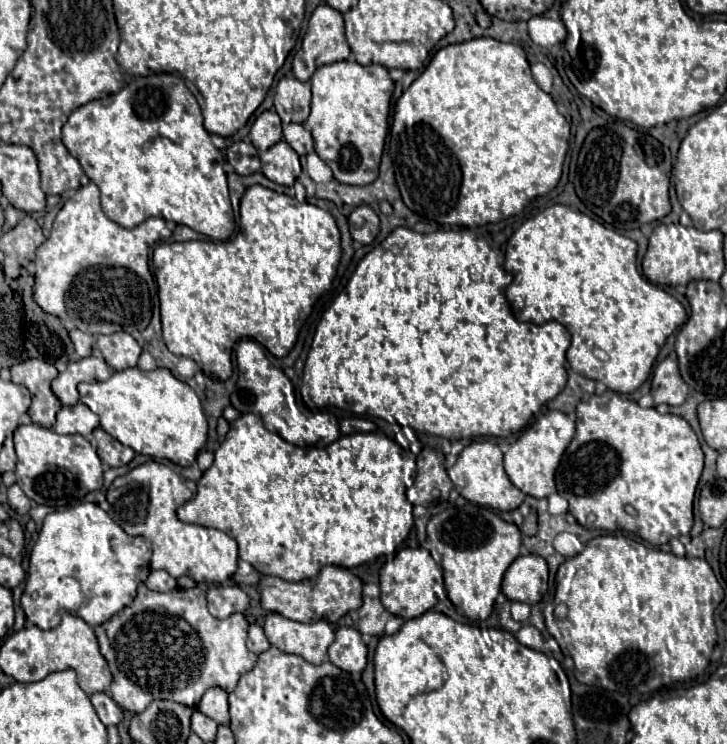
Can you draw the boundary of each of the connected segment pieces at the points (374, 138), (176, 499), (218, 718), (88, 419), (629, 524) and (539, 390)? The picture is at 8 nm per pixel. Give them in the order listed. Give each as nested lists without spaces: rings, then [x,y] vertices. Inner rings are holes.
[[[338,61],[318,67],[310,79],[312,111],[304,129],[314,137],[318,157],[332,169],[334,179],[346,185],[368,185],[378,177],[378,165],[388,133],[390,99],[394,83],[382,65],[358,65],[356,61]]]
[[[148,461],[144,465],[138,465],[130,473],[116,477],[106,495],[110,503],[108,515],[128,535],[140,535],[152,543],[152,569],[166,569],[176,579],[188,575],[196,583],[214,585],[228,581],[236,573],[238,545],[228,533],[212,527],[188,525],[176,517],[176,509],[190,501],[194,493],[164,463]]]
[[[210,687],[202,701],[198,703],[198,711],[202,711],[204,715],[212,717],[216,723],[228,723],[230,713],[228,713],[228,693],[220,687]]]
[[[78,403],[74,407],[62,407],[58,411],[54,431],[60,435],[78,433],[78,435],[88,437],[98,425],[100,425],[98,415],[92,413],[84,403]]]
[[[606,391],[602,395],[590,395],[586,401],[580,401],[578,407],[576,407],[576,417],[578,417],[576,419],[576,435],[570,441],[568,449],[566,449],[566,457],[562,455],[560,467],[556,471],[556,487],[558,487],[558,493],[564,499],[568,499],[568,503],[570,503],[570,509],[568,511],[576,517],[576,521],[582,527],[586,527],[586,529],[606,529],[606,531],[628,531],[628,533],[636,533],[644,541],[648,541],[652,545],[662,545],[662,543],[668,543],[672,537],[688,535],[690,529],[692,529],[692,521],[694,521],[692,519],[692,501],[694,501],[694,493],[696,493],[696,487],[698,487],[698,479],[700,479],[702,467],[704,467],[704,453],[700,449],[698,437],[692,431],[690,423],[684,417],[680,417],[680,415],[672,415],[672,413],[660,415],[654,407],[644,409],[636,401],[622,399],[616,391]],[[628,505],[632,505],[636,513],[628,513]]]
[[[398,227],[394,229],[382,245],[374,247],[356,267],[352,273],[346,289],[336,297],[336,301],[328,307],[322,315],[312,347],[306,357],[303,369],[303,379],[300,393],[304,403],[310,409],[323,409],[326,405],[346,407],[350,405],[357,416],[370,416],[384,419],[389,423],[410,426],[416,431],[438,435],[444,439],[474,439],[477,437],[507,438],[518,431],[522,431],[530,419],[542,409],[542,405],[554,399],[566,385],[566,349],[570,347],[570,333],[558,321],[548,321],[544,325],[530,325],[520,323],[510,313],[510,307],[504,297],[504,289],[512,283],[512,273],[504,269],[504,255],[502,252],[477,237],[470,229],[460,230],[438,229],[436,233],[420,235],[412,229]]]

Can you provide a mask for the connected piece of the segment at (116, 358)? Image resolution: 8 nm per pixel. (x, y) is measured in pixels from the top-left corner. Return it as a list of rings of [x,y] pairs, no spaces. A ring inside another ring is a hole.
[[[114,333],[114,335],[98,335],[96,347],[102,353],[104,361],[114,371],[124,371],[128,367],[136,367],[138,357],[142,353],[136,339],[128,333]]]

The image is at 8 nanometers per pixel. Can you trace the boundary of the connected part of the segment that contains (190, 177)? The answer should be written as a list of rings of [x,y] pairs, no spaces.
[[[152,73],[148,77],[138,77],[134,81],[130,81],[122,91],[104,97],[104,99],[96,99],[90,101],[82,107],[78,107],[68,121],[62,127],[62,143],[68,147],[68,151],[80,161],[84,173],[90,177],[90,181],[94,181],[100,189],[100,197],[102,197],[102,211],[118,225],[132,229],[136,225],[140,225],[142,221],[146,221],[148,217],[160,217],[166,221],[174,221],[180,225],[186,225],[202,235],[208,235],[210,239],[228,239],[234,231],[234,221],[232,221],[232,205],[230,205],[230,197],[228,190],[227,174],[224,173],[224,155],[212,145],[210,141],[210,133],[206,133],[204,125],[202,125],[202,113],[200,113],[200,105],[196,101],[196,97],[190,93],[190,89],[186,87],[186,83],[170,73]]]

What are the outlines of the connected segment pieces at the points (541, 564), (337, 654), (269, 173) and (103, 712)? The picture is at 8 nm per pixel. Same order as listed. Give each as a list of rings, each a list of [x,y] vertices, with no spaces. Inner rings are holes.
[[[540,555],[518,557],[504,573],[502,593],[510,601],[534,605],[548,589],[548,565]]]
[[[340,627],[336,631],[336,641],[328,647],[328,659],[336,667],[342,667],[342,671],[364,671],[368,661],[368,647],[364,645],[358,629]]]
[[[278,141],[268,151],[262,151],[260,159],[262,159],[262,173],[270,181],[288,187],[294,185],[300,173],[300,159],[296,151],[290,151],[290,145],[286,141]]]
[[[96,693],[90,697],[90,701],[104,725],[118,725],[124,719],[124,713],[118,707],[118,703],[112,697],[108,697],[106,693]]]

